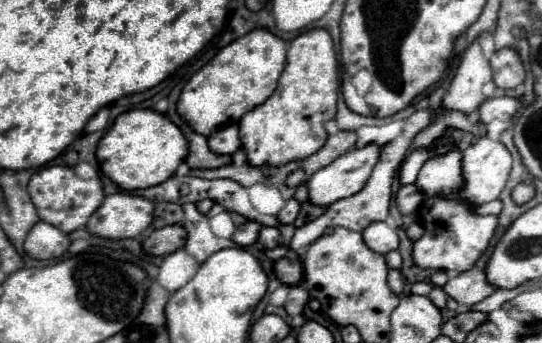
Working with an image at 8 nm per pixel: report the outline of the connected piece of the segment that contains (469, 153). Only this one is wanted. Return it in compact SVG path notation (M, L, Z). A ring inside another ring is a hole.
M488 136L478 138L478 142L474 142L462 156L462 178L464 178L464 186L458 192L448 194L448 198L454 200L462 200L470 206L480 206L484 202L492 202L500 196L506 180L508 180L508 172L512 166L512 156L510 152L504 148L504 144L490 140Z

